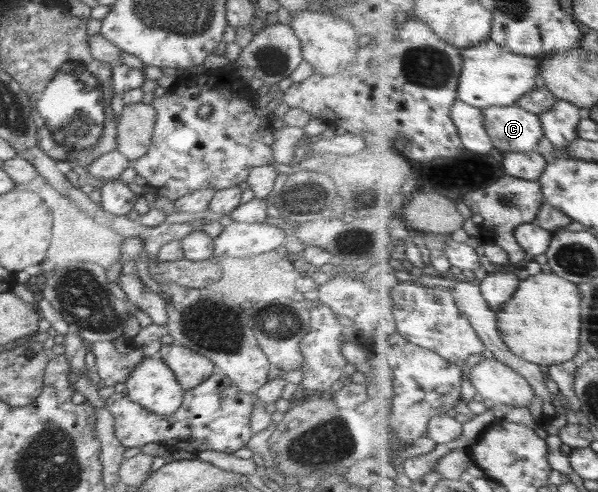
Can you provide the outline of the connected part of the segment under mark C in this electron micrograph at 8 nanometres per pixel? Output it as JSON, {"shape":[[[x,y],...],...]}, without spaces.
{"shape":[[[518,104],[483,109],[483,113],[487,130],[501,150],[533,151],[546,136],[542,117]]]}

